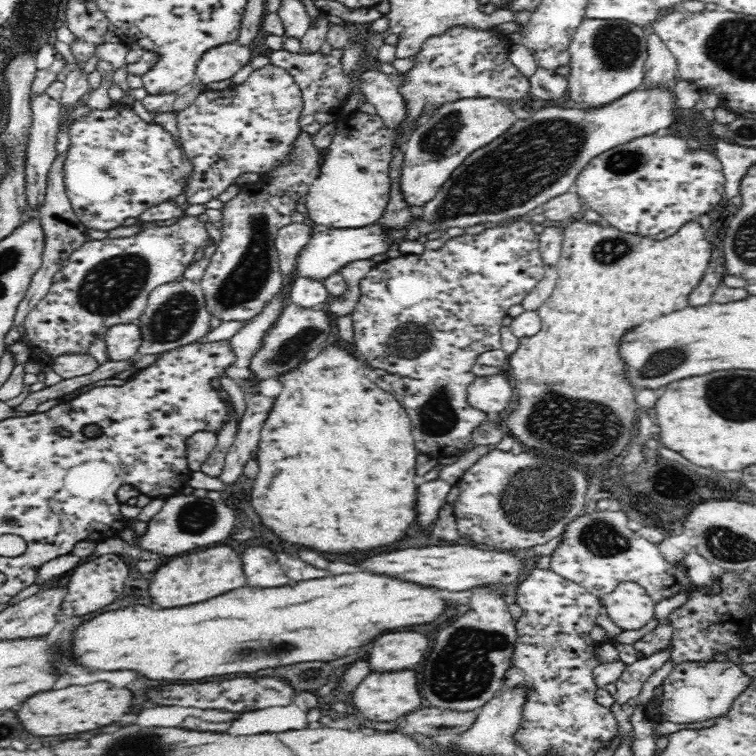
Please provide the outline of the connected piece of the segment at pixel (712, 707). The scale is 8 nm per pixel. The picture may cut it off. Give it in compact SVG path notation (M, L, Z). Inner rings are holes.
M680 661L663 680L665 693L653 719L676 723L704 722L723 715L731 707L737 694L751 681L733 661Z

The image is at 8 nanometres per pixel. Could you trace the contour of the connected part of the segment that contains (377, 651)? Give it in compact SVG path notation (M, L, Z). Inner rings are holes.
M418 630L382 634L374 640L366 658L370 661L370 669L380 673L415 668L414 664L424 658L428 642L428 636Z

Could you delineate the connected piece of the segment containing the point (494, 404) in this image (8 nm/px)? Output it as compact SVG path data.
M504 374L477 376L467 388L467 403L476 410L496 416L506 410L512 398L512 388Z

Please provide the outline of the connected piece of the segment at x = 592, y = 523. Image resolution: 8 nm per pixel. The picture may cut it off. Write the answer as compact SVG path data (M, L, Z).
M594 510L570 521L550 555L549 570L568 581L577 582L592 594L602 597L615 589L619 582L640 584L655 604L679 592L695 587L683 564L668 564L659 546L648 542L639 532L628 528L627 512L622 510Z

